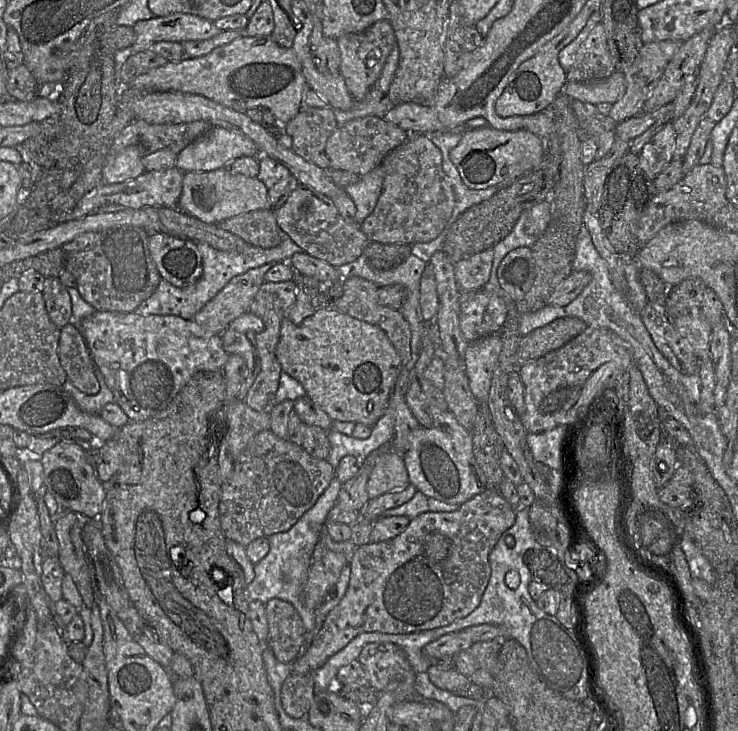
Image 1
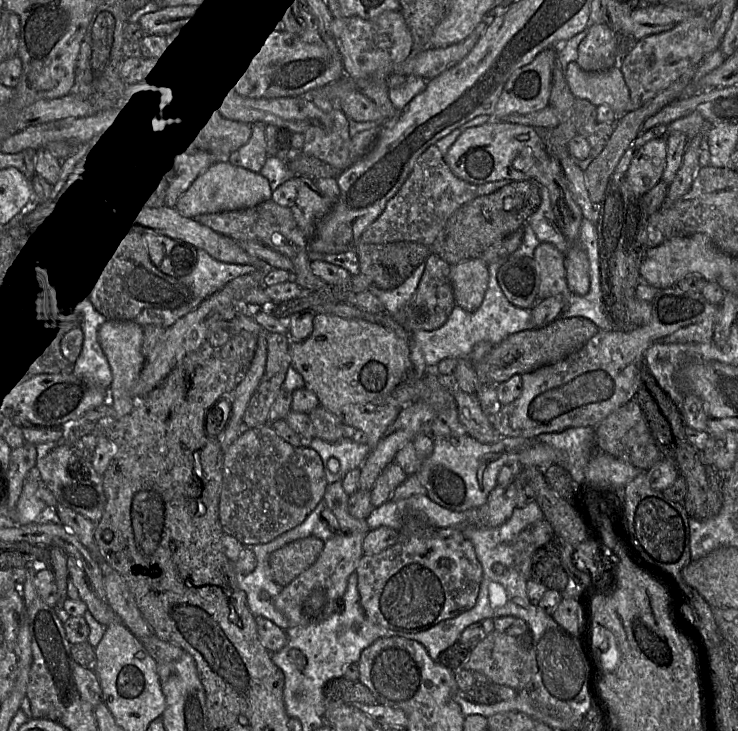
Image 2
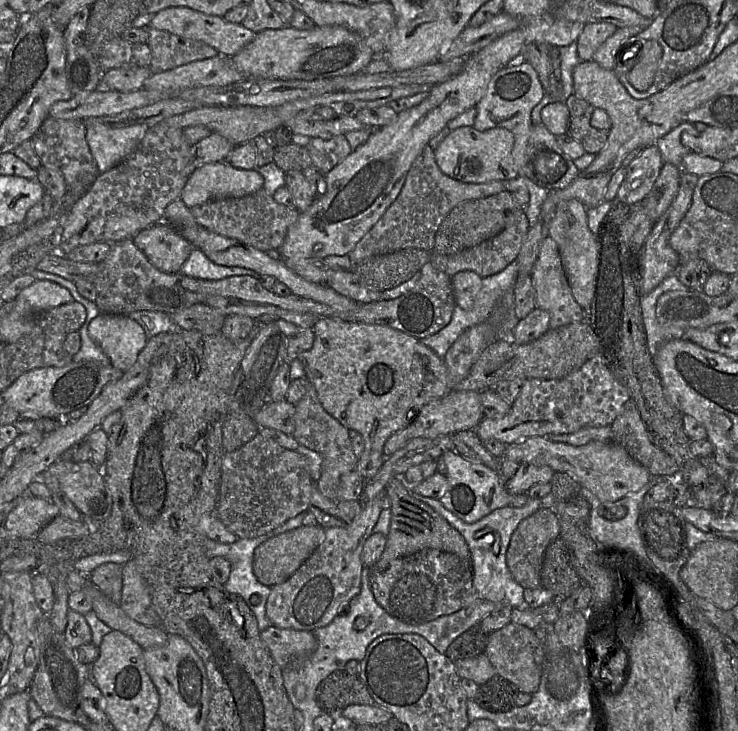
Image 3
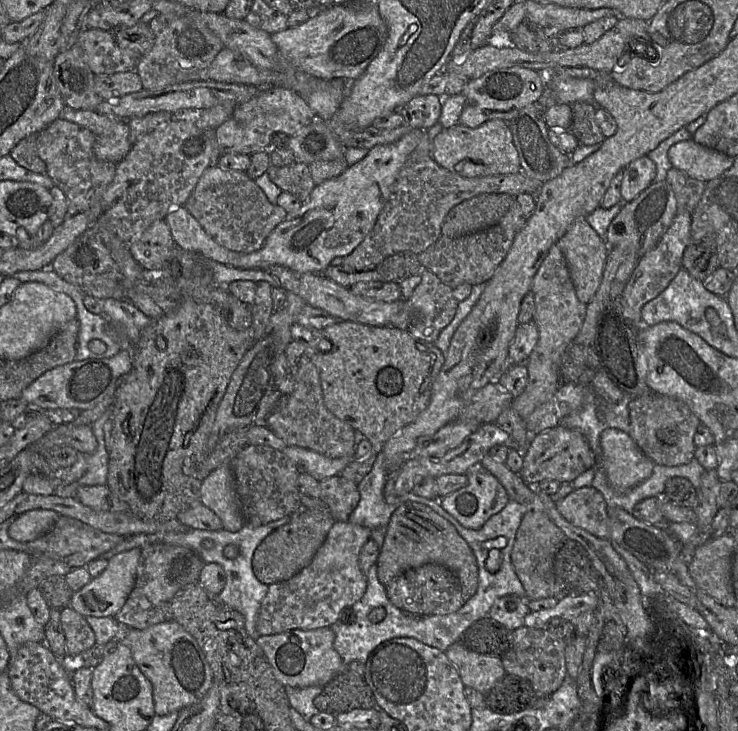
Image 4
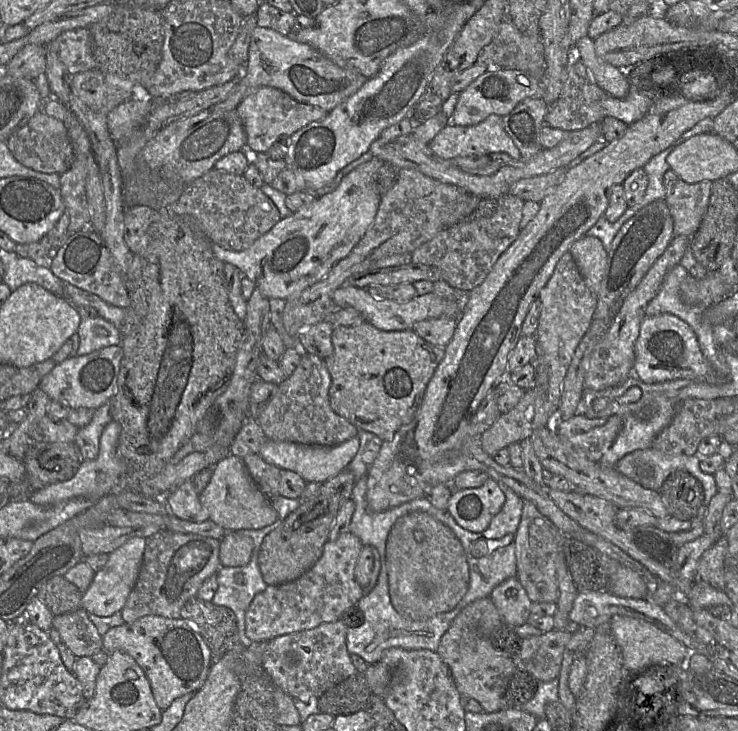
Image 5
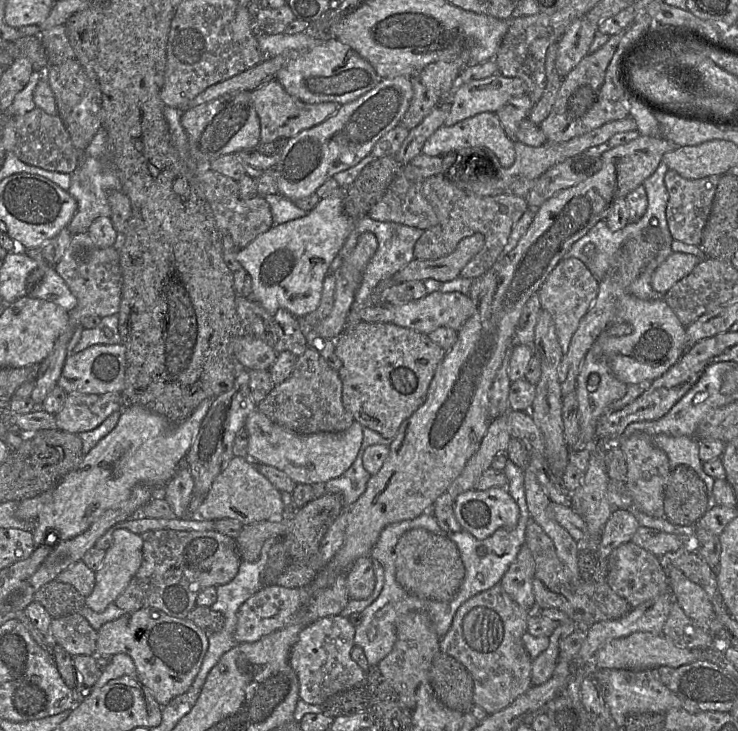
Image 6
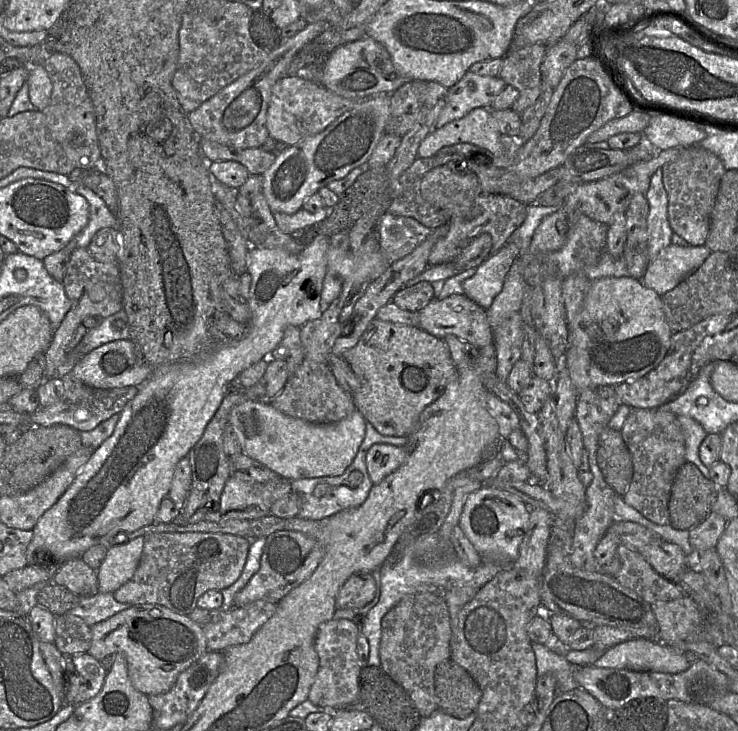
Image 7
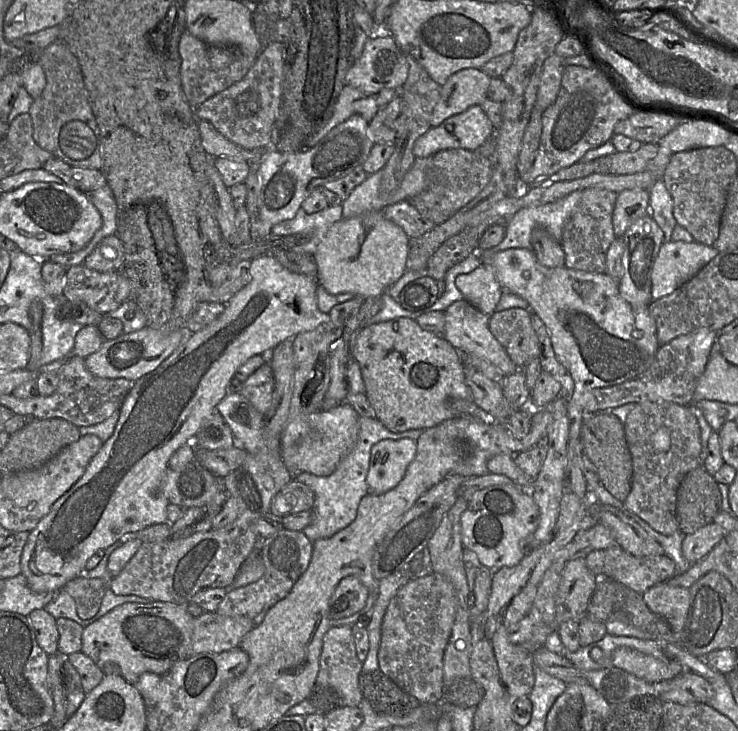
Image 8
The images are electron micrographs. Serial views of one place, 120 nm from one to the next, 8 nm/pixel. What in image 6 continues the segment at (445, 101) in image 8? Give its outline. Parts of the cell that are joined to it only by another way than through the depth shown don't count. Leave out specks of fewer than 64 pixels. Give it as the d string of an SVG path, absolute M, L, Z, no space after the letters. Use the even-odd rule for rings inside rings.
M499 73L457 84L451 95L451 110L443 126L451 126L482 112L497 112L511 98L527 94L526 83Z

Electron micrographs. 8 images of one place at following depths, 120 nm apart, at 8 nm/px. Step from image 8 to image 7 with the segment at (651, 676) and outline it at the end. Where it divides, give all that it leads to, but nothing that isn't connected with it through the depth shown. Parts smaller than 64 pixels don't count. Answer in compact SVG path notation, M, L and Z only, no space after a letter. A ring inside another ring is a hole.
M636 638L612 646L593 665L676 674L687 670L690 664L685 657L660 641Z

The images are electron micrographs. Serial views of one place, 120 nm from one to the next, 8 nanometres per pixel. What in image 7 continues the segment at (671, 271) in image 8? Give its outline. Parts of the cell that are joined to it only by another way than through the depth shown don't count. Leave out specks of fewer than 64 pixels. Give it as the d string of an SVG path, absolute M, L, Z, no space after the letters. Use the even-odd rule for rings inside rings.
M670 244L649 263L641 281L662 296L696 271L710 254L705 245L684 247Z

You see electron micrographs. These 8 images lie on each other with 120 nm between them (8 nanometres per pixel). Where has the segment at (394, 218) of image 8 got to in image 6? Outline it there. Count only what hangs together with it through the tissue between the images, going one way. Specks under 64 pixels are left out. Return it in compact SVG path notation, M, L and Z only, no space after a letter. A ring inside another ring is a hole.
M366 215L362 218L354 220L353 230L347 237L339 252L342 257L341 264L346 262L346 258L355 247L359 235L364 232L372 232L376 236L378 247L375 254L366 265L355 292L353 303L359 303L359 305L364 305L369 301L372 292L375 290L379 282L385 279L391 279L397 271L402 269L414 259L414 245L423 234L424 230L395 222L378 221L371 218L369 215Z

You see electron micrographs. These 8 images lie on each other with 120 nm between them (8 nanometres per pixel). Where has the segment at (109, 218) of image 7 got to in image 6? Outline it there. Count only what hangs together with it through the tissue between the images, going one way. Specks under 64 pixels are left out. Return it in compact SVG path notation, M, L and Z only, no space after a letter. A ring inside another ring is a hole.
M101 127L84 151L84 154L81 155L80 153L80 164L75 172L71 174L72 182L68 192L77 201L77 211L68 225L72 235L88 231L88 228L97 217L111 217L108 194L112 190L120 190L120 180L115 171L108 165L107 140L108 134Z

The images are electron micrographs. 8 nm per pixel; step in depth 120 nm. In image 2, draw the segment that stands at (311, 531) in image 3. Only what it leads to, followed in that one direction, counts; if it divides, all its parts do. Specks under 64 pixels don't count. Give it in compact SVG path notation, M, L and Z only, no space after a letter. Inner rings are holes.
M310 535L275 550L269 560L273 580L282 587L288 585L316 561L324 542Z

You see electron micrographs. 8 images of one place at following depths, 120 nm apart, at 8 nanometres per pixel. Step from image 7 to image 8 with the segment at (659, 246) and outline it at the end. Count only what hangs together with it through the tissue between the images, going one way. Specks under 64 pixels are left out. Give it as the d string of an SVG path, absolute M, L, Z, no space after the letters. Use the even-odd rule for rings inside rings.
M657 178L649 192L650 215L664 234L665 242L671 241L671 234L677 222L673 216L673 200L661 178Z

